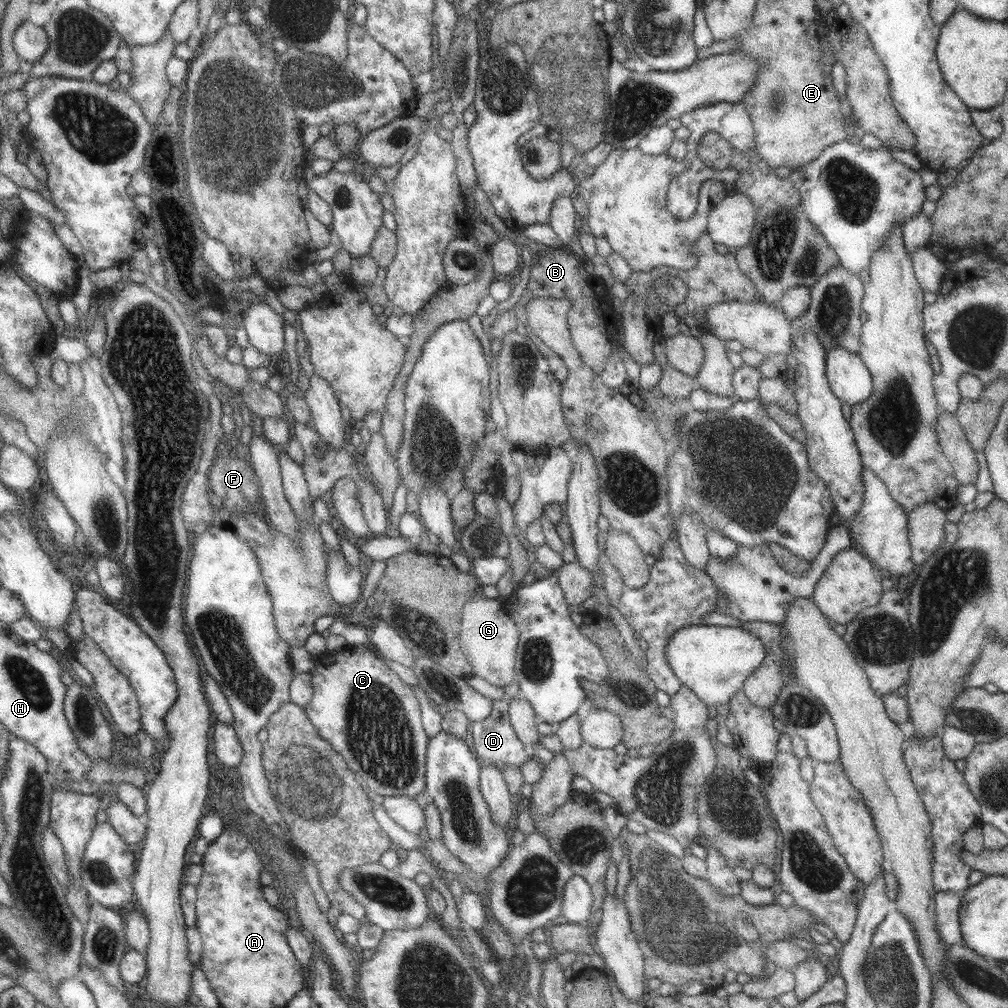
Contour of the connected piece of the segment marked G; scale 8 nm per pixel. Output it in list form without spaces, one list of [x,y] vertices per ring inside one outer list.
[[[478,592],[473,599],[467,601],[462,609],[458,642],[462,654],[471,666],[471,675],[478,676],[499,688],[515,680],[513,665],[518,634],[513,620],[503,606],[502,599],[485,599]]]

